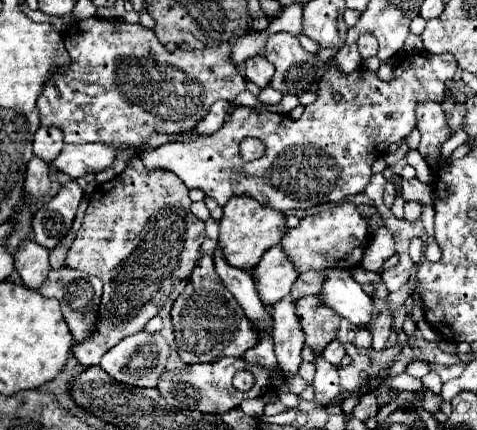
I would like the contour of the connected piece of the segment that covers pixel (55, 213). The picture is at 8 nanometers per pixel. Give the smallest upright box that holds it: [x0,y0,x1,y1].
[32,181,82,249]

